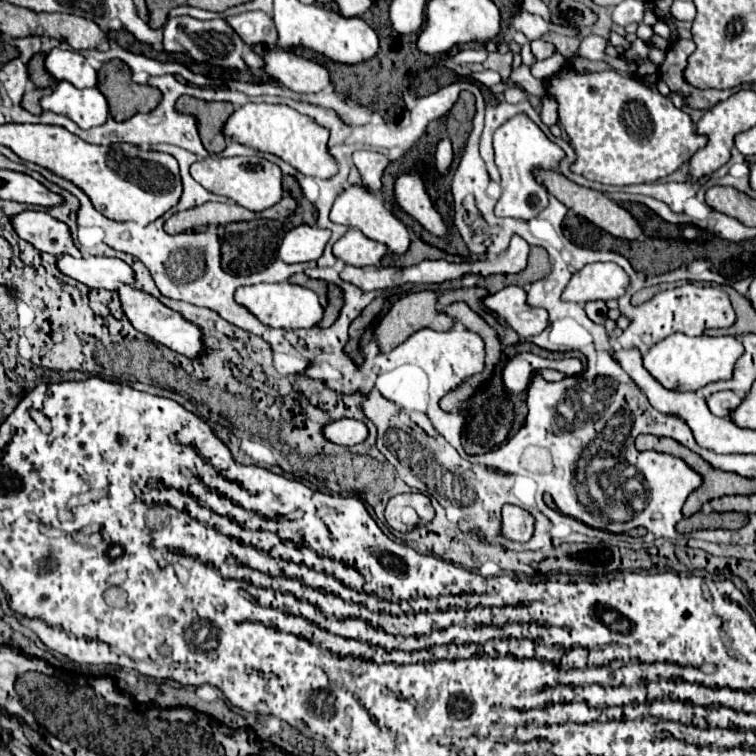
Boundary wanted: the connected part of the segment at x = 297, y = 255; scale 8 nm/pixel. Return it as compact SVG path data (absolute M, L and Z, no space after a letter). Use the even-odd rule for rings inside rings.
M305 224L297 226L285 234L277 254L287 264L317 260L323 254L329 236L331 236L329 230L321 230Z

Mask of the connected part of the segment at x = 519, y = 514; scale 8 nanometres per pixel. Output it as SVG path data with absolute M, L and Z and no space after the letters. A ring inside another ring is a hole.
M519 506L501 508L501 534L511 542L527 542L533 534L533 516Z

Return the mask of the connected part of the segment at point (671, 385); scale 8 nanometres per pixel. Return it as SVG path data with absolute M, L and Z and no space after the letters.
M673 334L649 348L649 352L643 356L643 366L663 388L675 392L695 392L709 382L731 378L731 370L739 354L743 354L743 344L735 336L691 338L685 334Z

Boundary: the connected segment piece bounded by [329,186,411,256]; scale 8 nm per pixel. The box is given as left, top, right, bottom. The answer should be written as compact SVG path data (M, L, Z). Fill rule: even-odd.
M351 186L351 188L343 190L343 194L337 196L337 200L335 200L333 208L331 208L329 218L335 224L343 224L343 226L361 230L369 240L375 240L375 242L387 246L387 250L393 252L393 254L397 254L397 256L405 254L407 248L409 248L409 244L411 244L411 236L409 236L407 226L401 220L397 220L391 214L391 210L385 208L385 204L383 204L381 198L371 196L371 192L367 188L353 188Z

